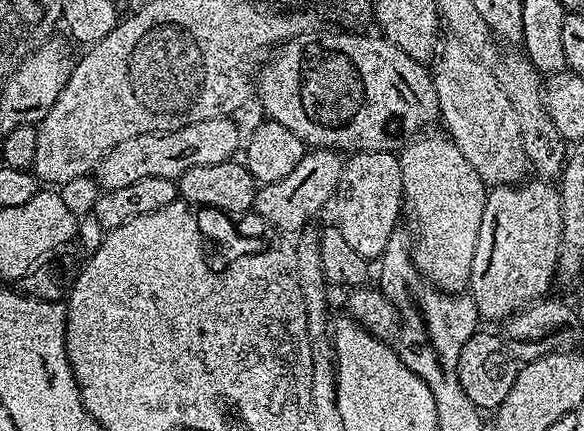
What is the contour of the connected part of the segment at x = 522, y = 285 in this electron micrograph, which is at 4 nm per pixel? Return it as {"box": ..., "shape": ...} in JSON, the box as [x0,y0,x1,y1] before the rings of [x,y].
{"box":[469,177,563,321],"shape":[[[538,177],[528,178],[526,181],[520,181],[514,185],[505,187],[491,187],[487,193],[485,201],[485,213],[481,213],[481,233],[477,233],[477,253],[473,253],[473,269],[471,270],[471,282],[469,284],[469,294],[475,307],[479,310],[480,316],[484,320],[496,319],[502,321],[515,314],[516,311],[522,311],[524,307],[544,298],[551,287],[551,278],[557,275],[559,265],[559,246],[563,243],[563,214],[561,213],[561,201],[559,192],[550,182],[544,181]]]}

